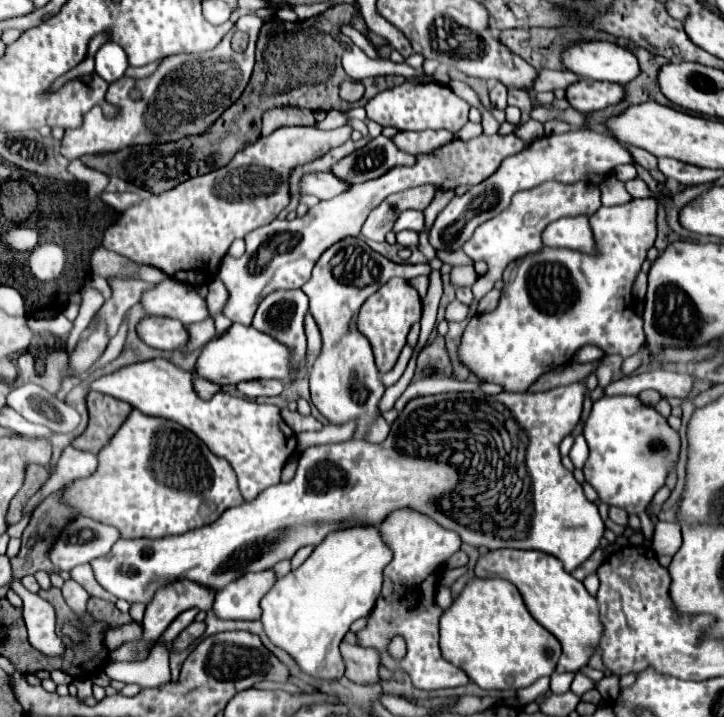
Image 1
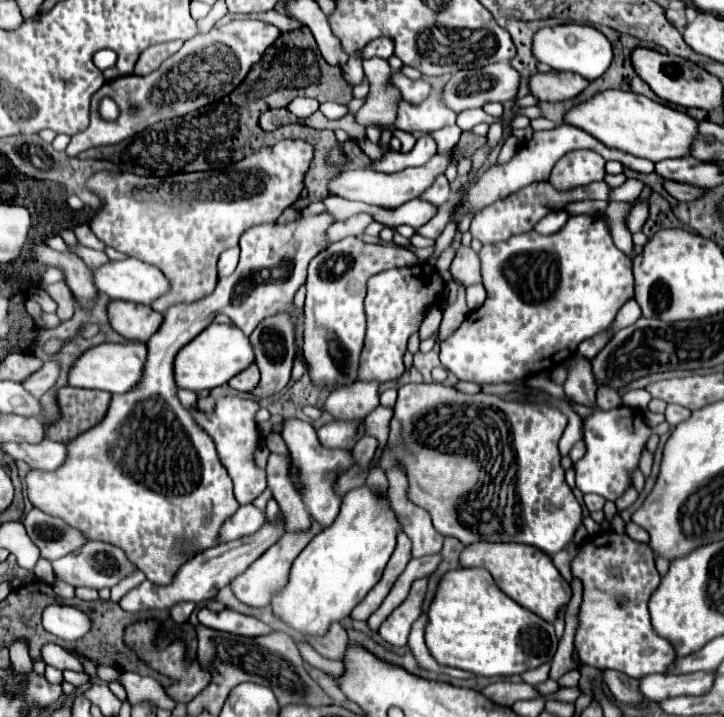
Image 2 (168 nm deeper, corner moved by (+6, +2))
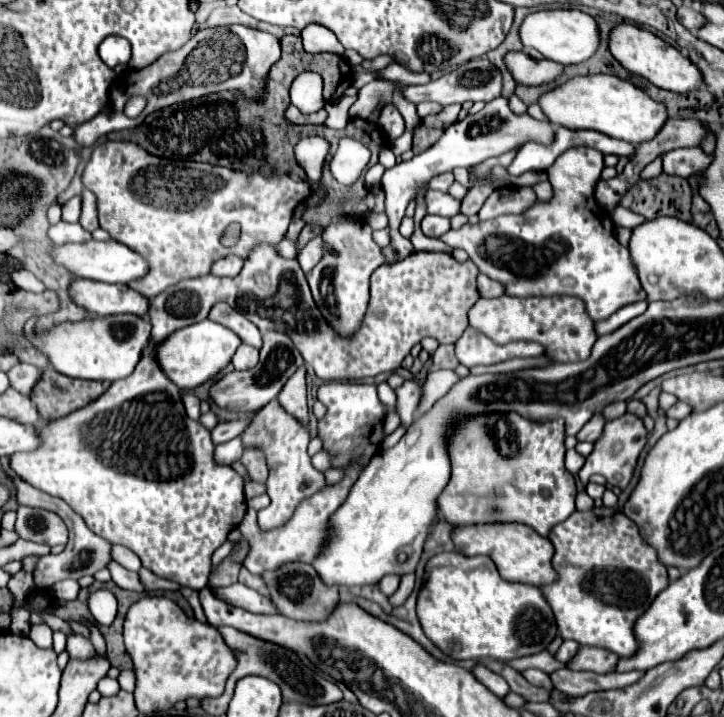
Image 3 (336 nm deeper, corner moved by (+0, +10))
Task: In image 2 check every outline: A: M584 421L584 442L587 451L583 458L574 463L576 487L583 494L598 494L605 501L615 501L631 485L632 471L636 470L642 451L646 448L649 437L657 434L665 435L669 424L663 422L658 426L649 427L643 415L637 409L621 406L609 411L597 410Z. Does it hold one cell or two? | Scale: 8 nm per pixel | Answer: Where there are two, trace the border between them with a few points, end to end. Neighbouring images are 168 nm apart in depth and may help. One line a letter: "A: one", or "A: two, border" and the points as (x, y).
A: one

